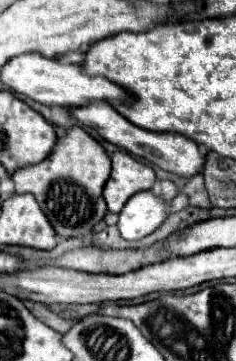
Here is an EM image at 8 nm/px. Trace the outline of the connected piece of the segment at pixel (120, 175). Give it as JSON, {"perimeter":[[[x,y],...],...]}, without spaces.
{"perimeter":[[[116,150],[110,160],[112,172],[104,186],[104,200],[108,204],[108,212],[120,212],[130,196],[152,188],[156,174],[150,166],[134,160],[124,150]]]}

